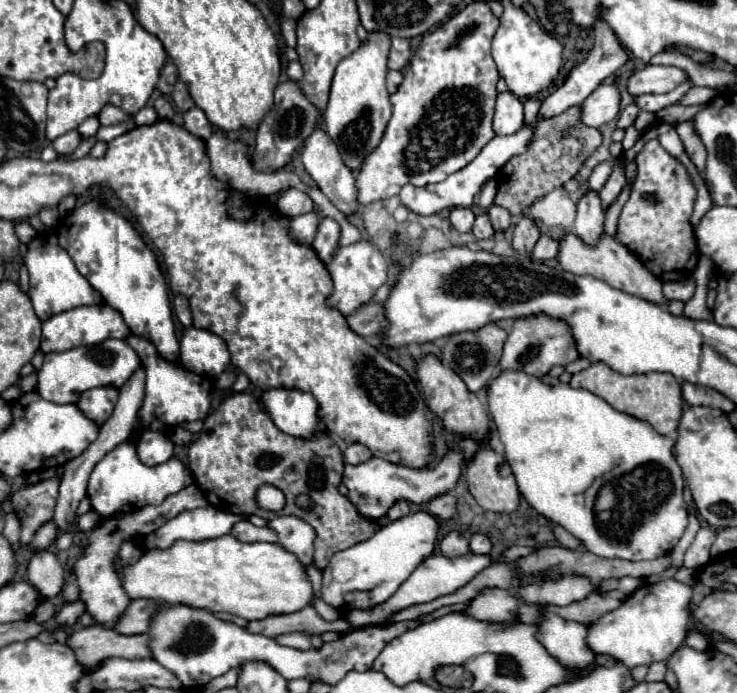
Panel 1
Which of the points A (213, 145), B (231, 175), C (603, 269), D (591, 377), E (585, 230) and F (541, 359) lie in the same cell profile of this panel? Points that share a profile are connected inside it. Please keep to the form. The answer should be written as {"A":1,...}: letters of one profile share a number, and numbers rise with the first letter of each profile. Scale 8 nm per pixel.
{"A":1,"B":1,"C":2,"D":3,"E":4,"F":5}

